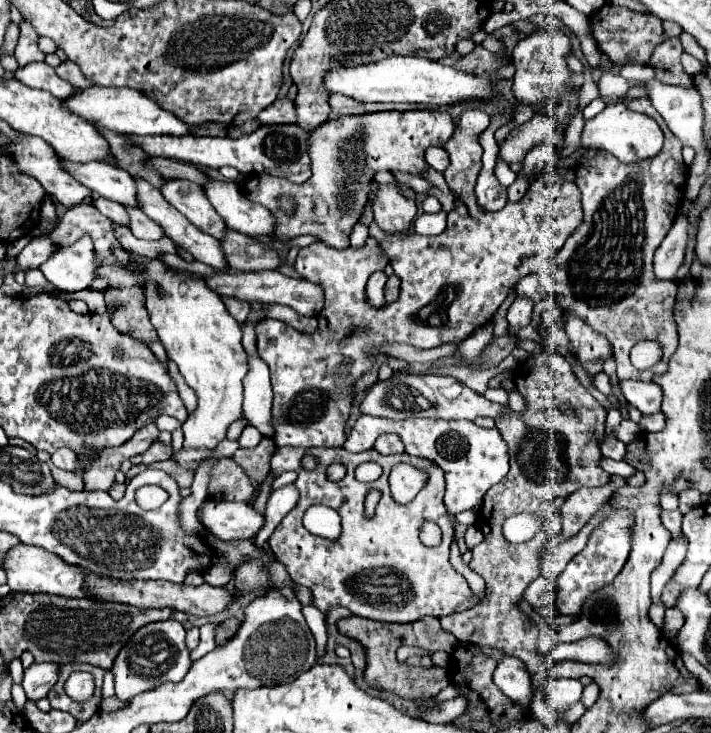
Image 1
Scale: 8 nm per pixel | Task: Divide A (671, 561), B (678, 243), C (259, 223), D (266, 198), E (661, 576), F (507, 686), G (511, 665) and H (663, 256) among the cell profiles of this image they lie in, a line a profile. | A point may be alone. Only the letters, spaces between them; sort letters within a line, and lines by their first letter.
A E
B H
C
D
F G

